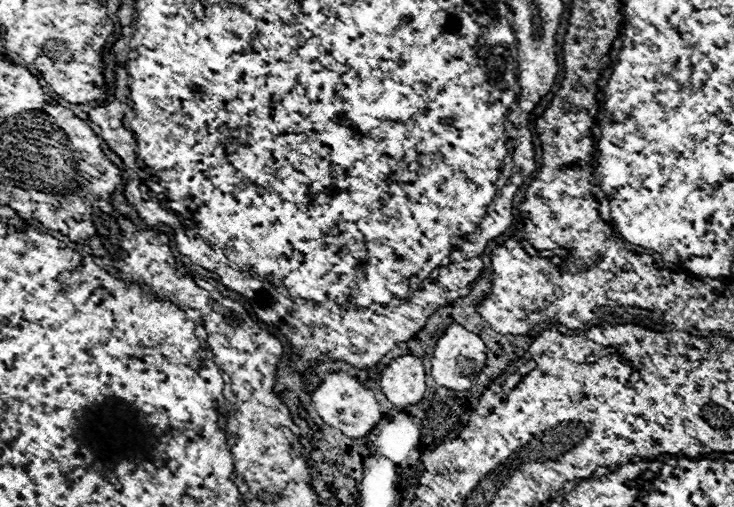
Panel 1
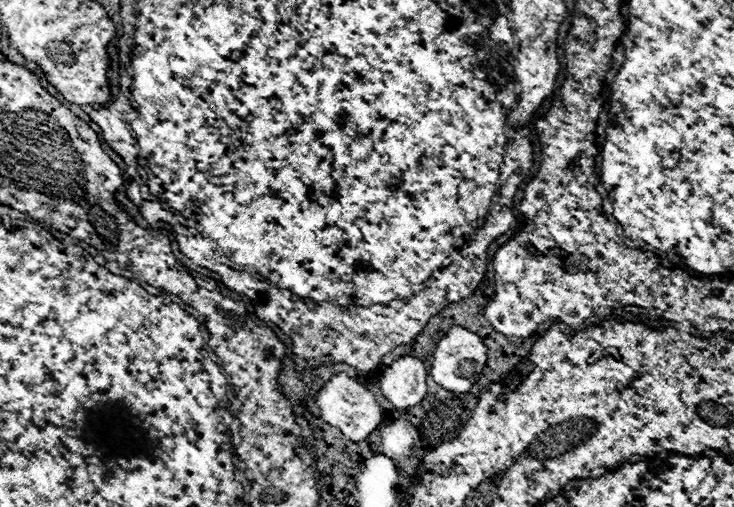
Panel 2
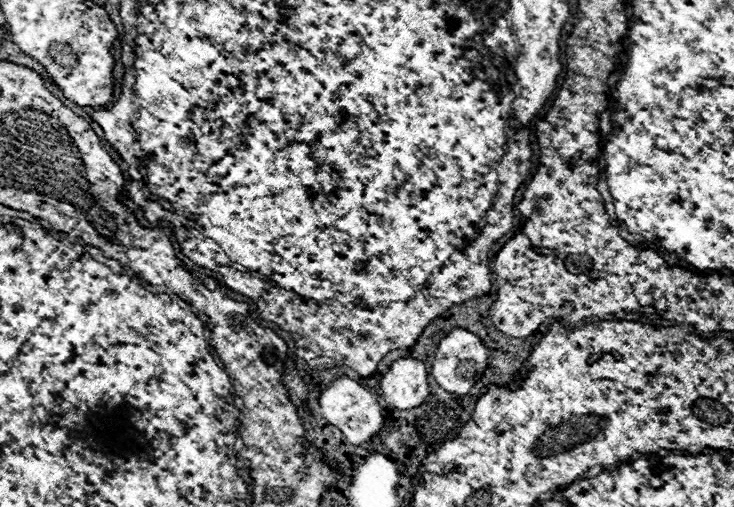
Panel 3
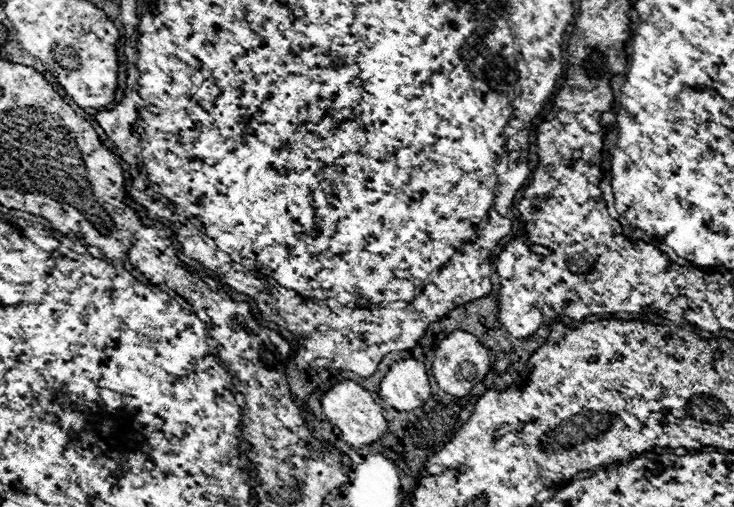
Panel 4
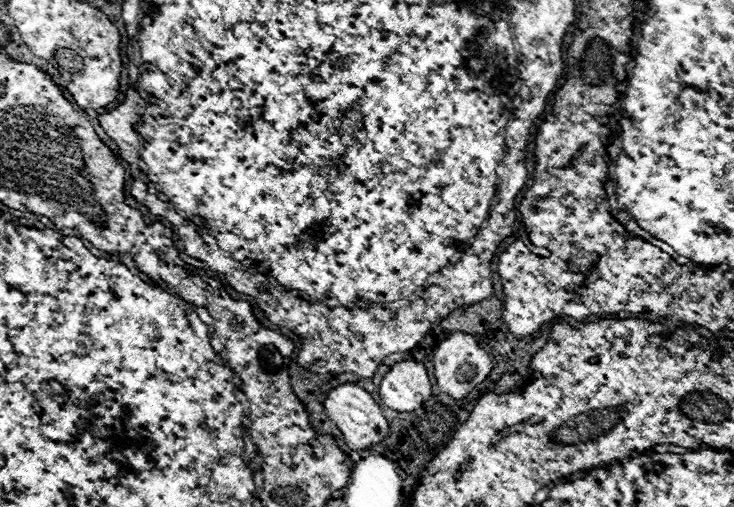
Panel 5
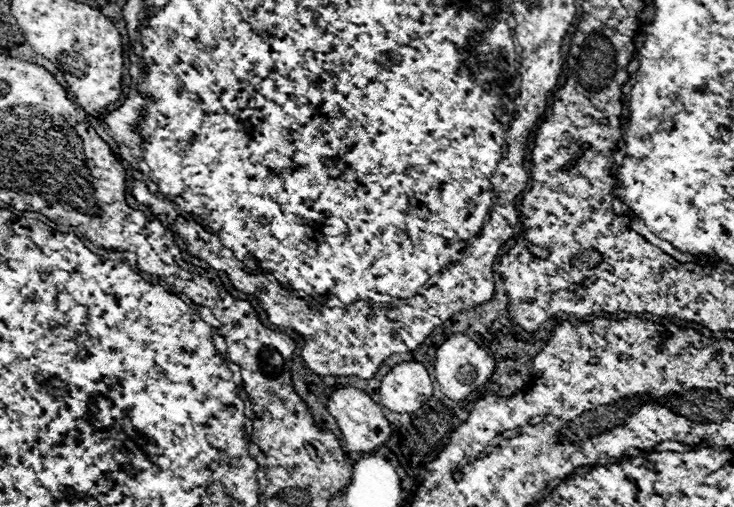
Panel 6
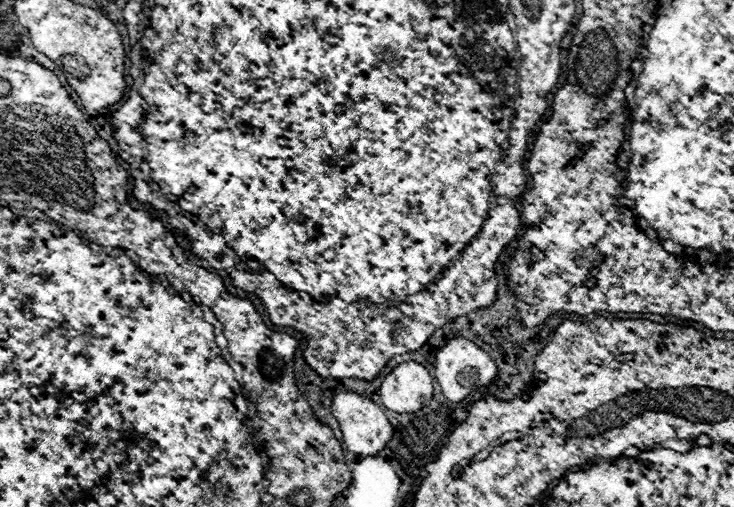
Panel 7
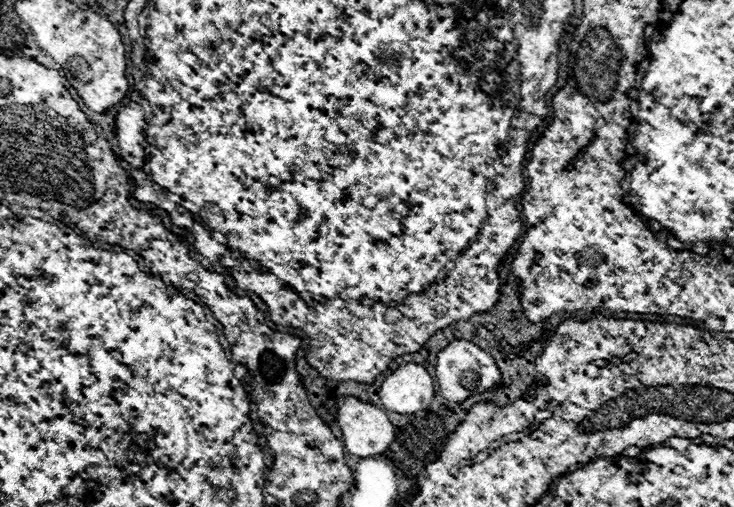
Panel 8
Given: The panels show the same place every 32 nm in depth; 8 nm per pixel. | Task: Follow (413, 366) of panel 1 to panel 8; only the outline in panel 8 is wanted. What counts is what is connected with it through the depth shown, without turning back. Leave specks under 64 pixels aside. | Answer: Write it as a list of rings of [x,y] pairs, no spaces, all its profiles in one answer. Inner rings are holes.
[[[408,362],[398,366],[380,388],[380,400],[390,412],[416,414],[434,398],[434,384],[426,368]]]

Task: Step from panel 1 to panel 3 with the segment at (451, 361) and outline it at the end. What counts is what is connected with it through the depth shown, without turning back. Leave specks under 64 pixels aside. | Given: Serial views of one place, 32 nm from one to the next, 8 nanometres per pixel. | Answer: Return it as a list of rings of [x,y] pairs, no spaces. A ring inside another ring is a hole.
[[[452,328],[448,332],[448,336],[440,340],[440,344],[434,352],[434,362],[432,362],[430,374],[434,376],[438,386],[444,388],[446,392],[464,396],[476,384],[476,380],[480,378],[480,374],[484,372],[486,366],[488,366],[488,348],[482,344],[482,340],[464,328]]]

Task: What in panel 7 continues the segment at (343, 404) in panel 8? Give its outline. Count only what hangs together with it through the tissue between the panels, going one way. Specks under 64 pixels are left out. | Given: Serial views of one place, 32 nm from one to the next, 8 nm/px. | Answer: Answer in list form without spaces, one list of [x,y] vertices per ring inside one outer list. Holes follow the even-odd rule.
[[[338,392],[332,398],[332,416],[338,420],[340,430],[344,434],[344,446],[348,452],[360,454],[360,456],[374,456],[378,454],[392,438],[394,428],[388,422],[386,414],[378,404],[374,404],[370,398],[364,398],[356,392]]]

